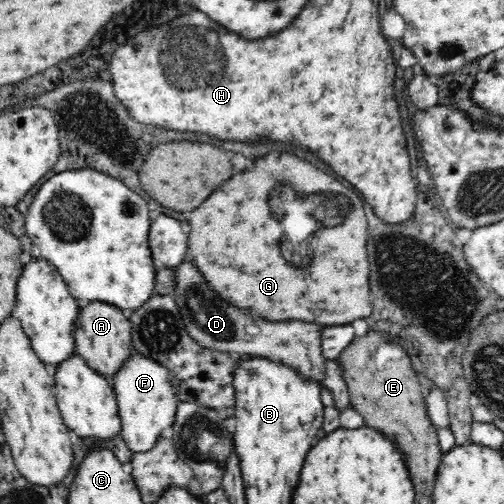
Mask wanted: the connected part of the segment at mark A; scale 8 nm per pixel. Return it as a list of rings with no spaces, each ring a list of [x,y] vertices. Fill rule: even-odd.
[[[90,301],[84,309],[80,310],[76,320],[75,354],[84,359],[84,362],[98,374],[107,379],[116,376],[116,372],[135,354],[131,343],[132,324],[128,313],[115,305],[101,301]]]

